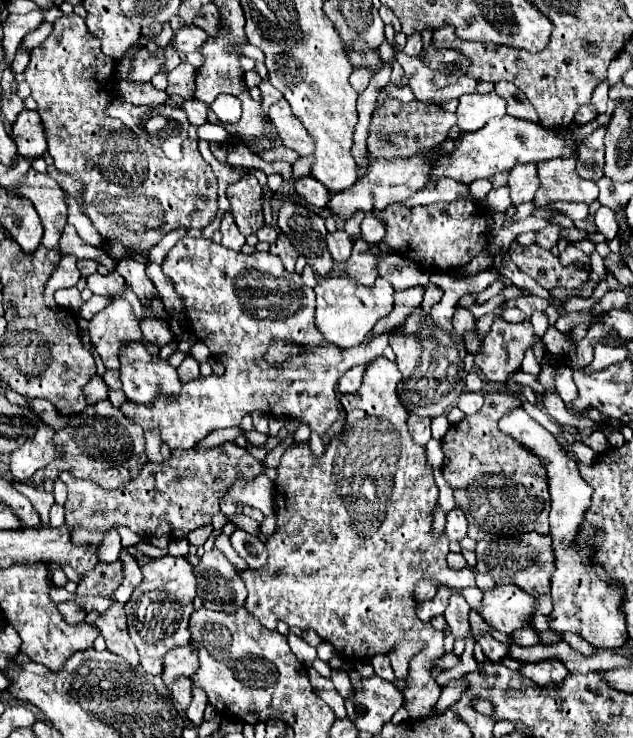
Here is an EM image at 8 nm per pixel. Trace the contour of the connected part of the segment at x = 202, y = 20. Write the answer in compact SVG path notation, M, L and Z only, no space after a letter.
M214 2L202 6L200 16L194 18L194 26L202 28L202 30L208 32L210 36L214 36L214 32L218 32L218 28L222 28L220 24L222 24L222 22L220 22L220 16L218 16L218 8L214 8Z

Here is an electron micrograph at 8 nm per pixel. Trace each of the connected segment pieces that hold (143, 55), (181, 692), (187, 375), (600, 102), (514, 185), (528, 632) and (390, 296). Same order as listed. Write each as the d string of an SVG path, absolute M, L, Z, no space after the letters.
M172 40L166 46L160 46L158 54L150 54L146 48L142 48L138 52L136 60L134 60L130 80L134 80L134 82L150 82L150 78L164 66L168 50L176 50L176 46L174 46Z
M178 678L178 680L170 686L170 692L172 692L172 698L174 698L182 708L188 708L188 706L190 706L190 700L192 700L192 682L190 682L190 678Z
M186 356L184 362L178 368L178 374L180 374L180 380L182 382L196 380L196 378L200 378L200 366L198 366L198 362L192 356Z
M605 79L601 81L596 88L594 88L594 92L592 92L592 104L596 106L596 110L600 112L600 114L604 114L606 112L606 102L608 102L608 80Z
M518 164L518 168L514 168L508 176L508 186L514 206L534 200L534 194L538 190L536 164Z
M526 627L522 630L517 630L509 636L511 638L511 643L518 646L532 646L540 642L537 634L530 627Z
M328 276L326 280L320 280L314 288L318 300L316 300L316 326L324 334L328 342L334 342L342 348L360 344L366 334L374 328L374 324L388 316L394 310L394 288L386 278L376 280L374 288L354 284L350 278L338 278Z

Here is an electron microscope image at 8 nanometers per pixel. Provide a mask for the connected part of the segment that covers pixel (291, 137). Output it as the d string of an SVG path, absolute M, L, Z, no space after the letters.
M284 98L270 106L268 116L272 118L272 122L282 138L282 144L286 148L296 150L300 156L308 156L314 152L314 140L310 138L310 134L302 126L302 122L292 114L290 104Z

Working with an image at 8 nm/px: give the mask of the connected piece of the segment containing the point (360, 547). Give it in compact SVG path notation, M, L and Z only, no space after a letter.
M384 356L374 358L366 366L360 390L340 398L340 404L346 410L346 426L344 426L342 434L338 434L330 442L330 446L324 452L324 458L322 460L312 458L312 454L308 450L308 441L302 446L298 446L298 448L296 446L288 446L286 448L286 452L282 454L282 460L280 460L280 464L276 468L276 474L278 474L276 476L276 530L264 542L266 552L270 554L268 556L268 566L258 568L258 570L248 568L248 570L240 572L240 578L244 580L246 590L248 590L248 598L244 602L244 608L250 614L254 614L266 628L272 630L272 612L274 612L276 620L286 622L288 626L312 628L324 642L332 644L338 654L342 654L342 656L346 656L350 660L364 660L364 658L372 658L376 654L388 654L388 652L394 650L394 646L398 642L408 642L408 640L424 642L424 648L416 656L412 656L412 660L410 660L410 670L408 670L408 676L406 676L406 684L408 686L404 688L404 706L406 706L406 710L408 710L412 720L420 720L420 718L426 718L426 716L434 714L434 706L436 706L436 700L440 696L440 686L436 684L436 678L432 676L432 666L434 666L434 660L444 656L444 634L438 634L438 630L430 622L422 622L420 618L416 618L414 584L420 578L434 578L434 580L440 580L442 584L454 584L454 588L470 588L470 586L474 586L474 578L472 578L474 574L470 570L466 570L466 572L452 572L448 568L448 564L446 564L446 554L450 552L448 550L448 538L444 534L434 538L434 534L432 534L432 510L434 510L436 500L438 500L438 488L434 484L432 470L426 466L426 452L424 452L424 448L414 444L412 436L408 434L408 428L406 428L408 412L404 410L404 406L400 404L400 400L396 396L396 384L400 380L402 380L402 374L396 368L396 362L392 362L392 360L384 358Z

